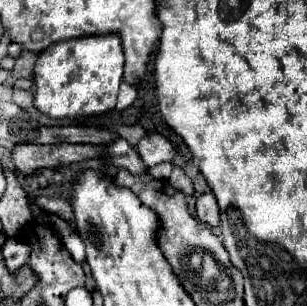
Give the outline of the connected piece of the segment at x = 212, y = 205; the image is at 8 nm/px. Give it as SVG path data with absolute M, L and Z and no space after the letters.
M213 194L197 196L197 218L207 226L219 226L219 206Z

